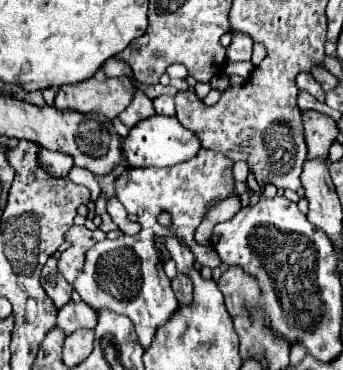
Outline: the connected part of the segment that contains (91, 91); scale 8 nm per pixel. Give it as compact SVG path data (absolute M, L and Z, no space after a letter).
M98 71L90 81L78 85L62 85L56 93L56 109L74 109L76 113L100 113L106 119L118 117L132 101L134 85L128 77L106 77Z

